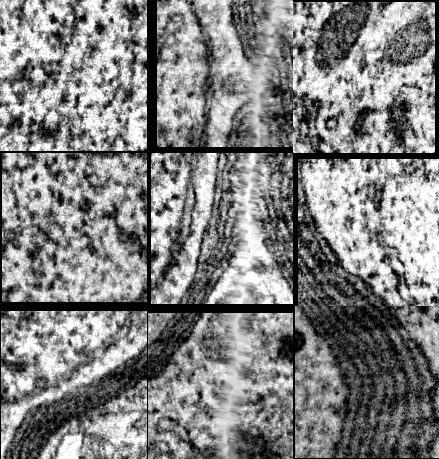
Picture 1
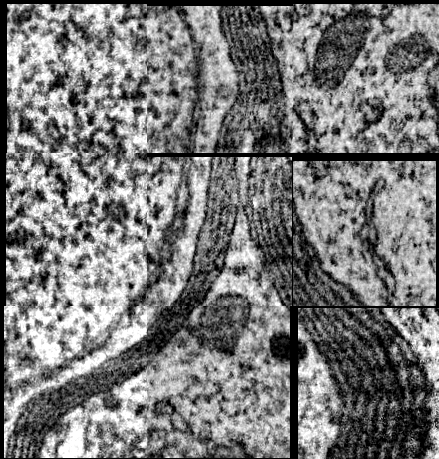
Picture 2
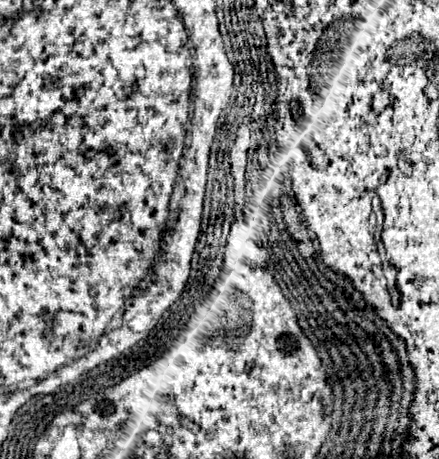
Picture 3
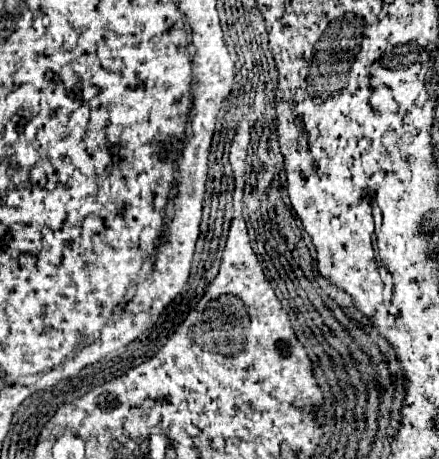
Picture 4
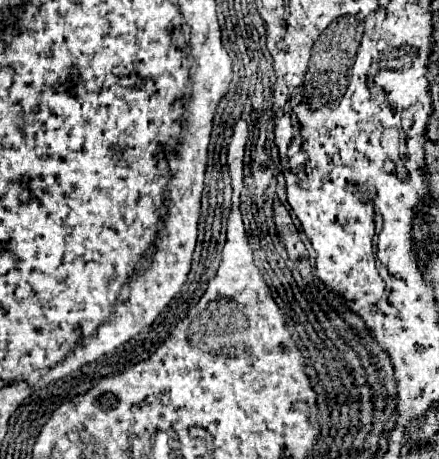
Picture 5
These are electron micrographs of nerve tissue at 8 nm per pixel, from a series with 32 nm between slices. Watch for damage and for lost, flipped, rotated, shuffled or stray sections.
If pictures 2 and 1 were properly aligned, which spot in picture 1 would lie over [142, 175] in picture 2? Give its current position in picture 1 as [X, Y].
[138, 175]

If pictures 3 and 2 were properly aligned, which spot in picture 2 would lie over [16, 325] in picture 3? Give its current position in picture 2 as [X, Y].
[23, 320]

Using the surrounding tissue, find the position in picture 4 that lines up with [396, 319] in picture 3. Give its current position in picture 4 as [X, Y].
[393, 323]

